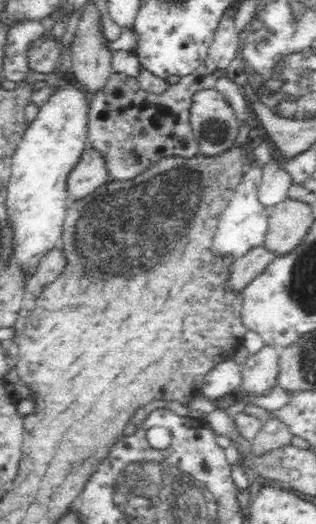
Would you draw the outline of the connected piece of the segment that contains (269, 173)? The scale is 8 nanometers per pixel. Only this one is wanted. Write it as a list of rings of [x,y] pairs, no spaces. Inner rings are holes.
[[[277,158],[262,165],[262,175],[258,184],[258,195],[263,205],[271,208],[274,204],[288,198],[289,188],[293,186],[291,173]]]

